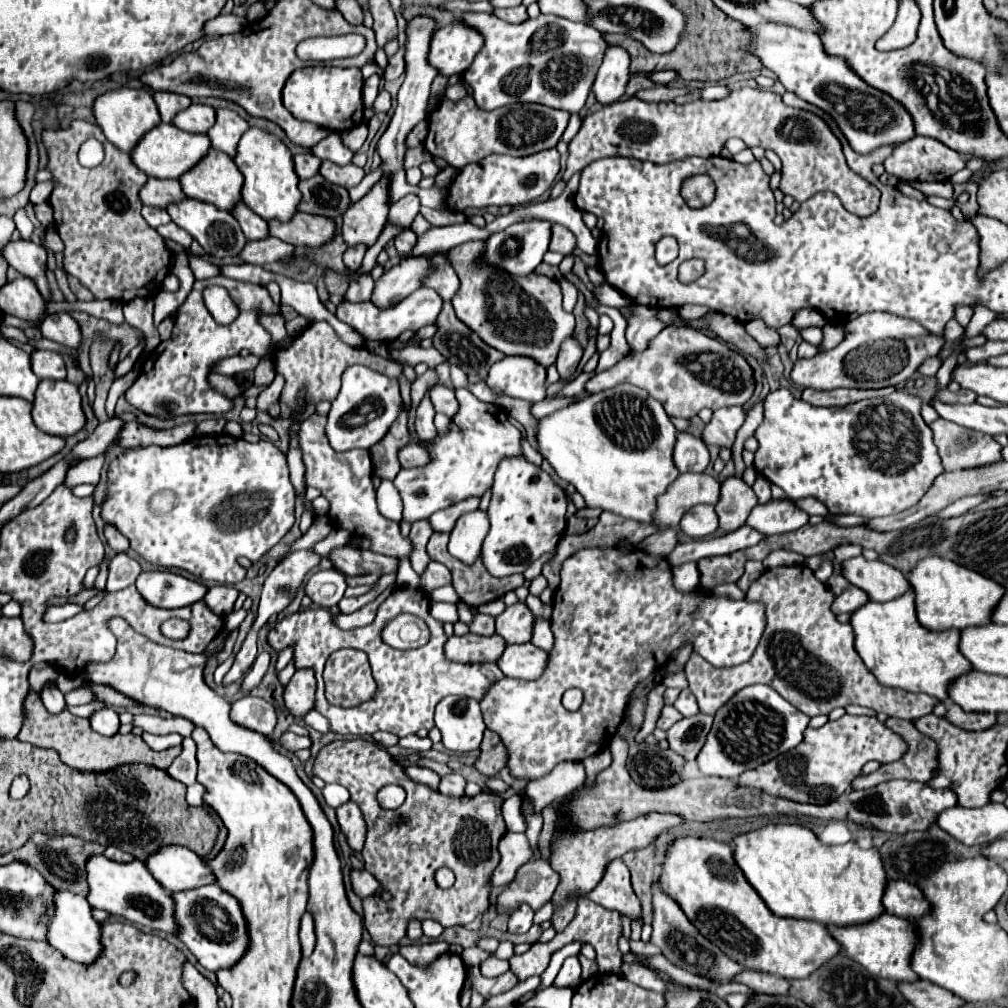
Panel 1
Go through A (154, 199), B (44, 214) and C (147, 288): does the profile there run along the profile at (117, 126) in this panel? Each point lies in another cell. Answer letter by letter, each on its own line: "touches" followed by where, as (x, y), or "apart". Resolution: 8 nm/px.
A: apart
B: apart
C: touches (108, 140)

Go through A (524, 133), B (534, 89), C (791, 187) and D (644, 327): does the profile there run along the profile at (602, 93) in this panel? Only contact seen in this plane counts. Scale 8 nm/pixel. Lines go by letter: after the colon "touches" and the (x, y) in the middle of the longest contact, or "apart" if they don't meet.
A: apart
B: touches (598, 67)
C: touches (613, 102)
D: apart

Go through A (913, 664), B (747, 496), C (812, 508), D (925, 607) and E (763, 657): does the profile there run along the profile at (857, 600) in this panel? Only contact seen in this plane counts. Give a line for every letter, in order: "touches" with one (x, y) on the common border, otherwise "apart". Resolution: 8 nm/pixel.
A: touches (860, 607)
B: apart
C: apart
D: apart
E: touches (832, 605)

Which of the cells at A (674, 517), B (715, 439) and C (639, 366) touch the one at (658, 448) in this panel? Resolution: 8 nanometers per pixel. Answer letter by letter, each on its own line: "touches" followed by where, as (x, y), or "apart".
A: touches (663, 495)
B: apart
C: touches (638, 388)

